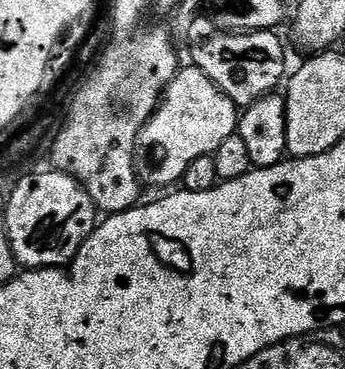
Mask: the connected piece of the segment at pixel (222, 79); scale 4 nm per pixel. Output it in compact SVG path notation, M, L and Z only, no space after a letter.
M273 30L213 34L210 40L203 41L194 50L192 63L203 70L203 74L207 74L207 78L211 78L238 109L243 110L259 98L274 95L286 79L285 48L277 35Z

